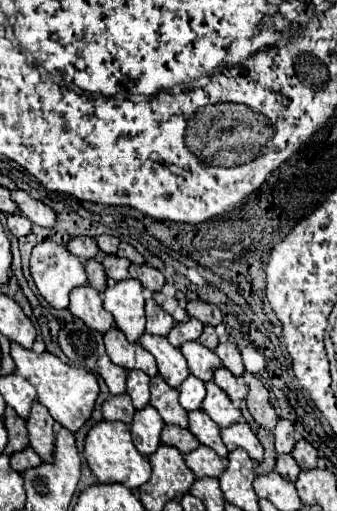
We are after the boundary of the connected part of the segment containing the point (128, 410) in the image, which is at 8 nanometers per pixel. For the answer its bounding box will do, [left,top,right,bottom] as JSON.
[102,394,134,424]

